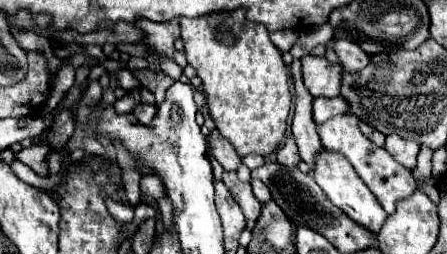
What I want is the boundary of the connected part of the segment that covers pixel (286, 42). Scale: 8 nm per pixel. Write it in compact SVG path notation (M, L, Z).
M284 29L284 31L274 31L274 33L270 33L270 39L272 39L272 43L274 43L280 51L290 51L290 47L296 43L298 35L296 35L296 31L292 31L292 29Z

